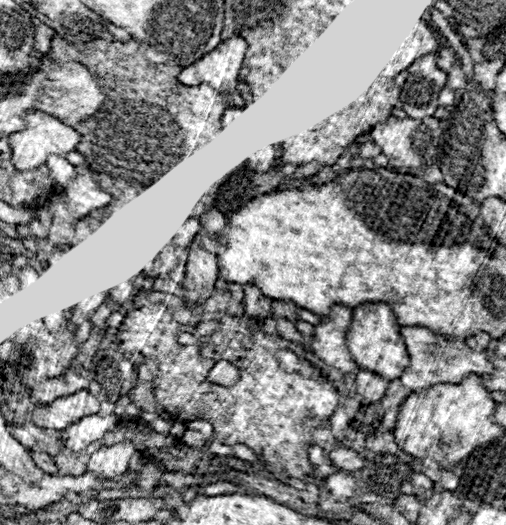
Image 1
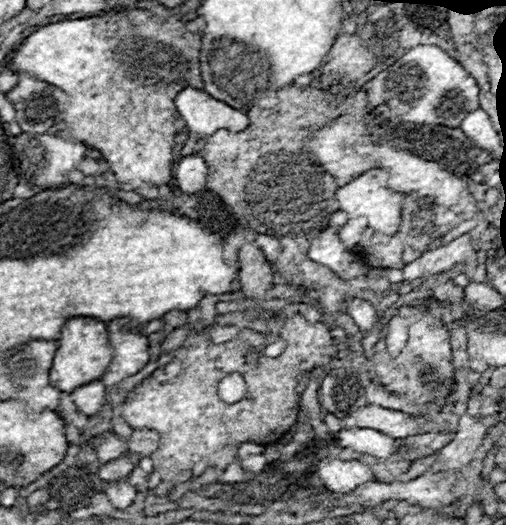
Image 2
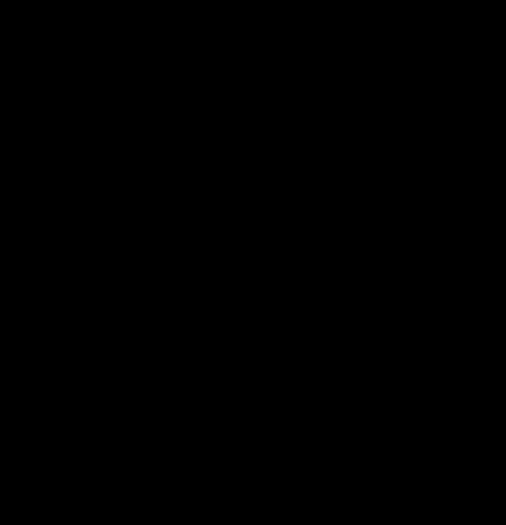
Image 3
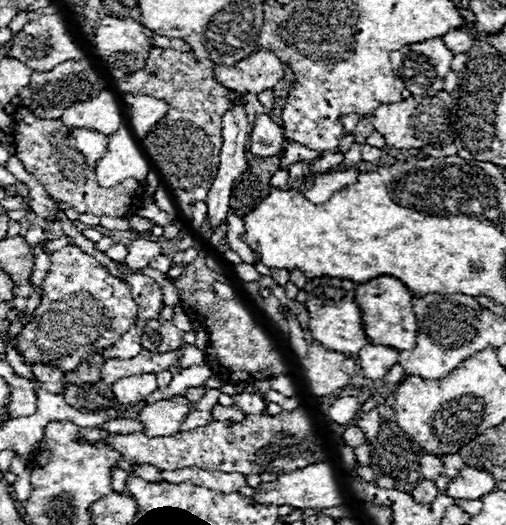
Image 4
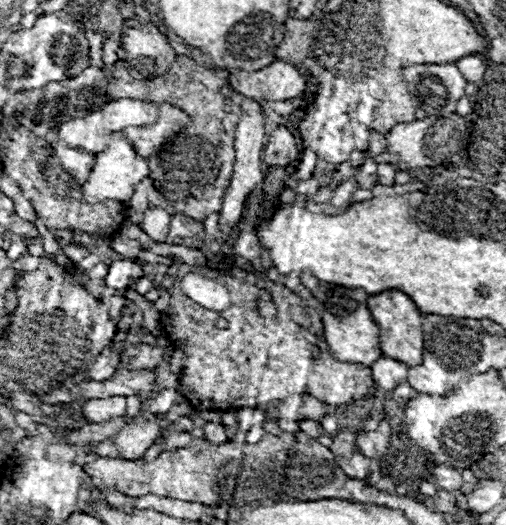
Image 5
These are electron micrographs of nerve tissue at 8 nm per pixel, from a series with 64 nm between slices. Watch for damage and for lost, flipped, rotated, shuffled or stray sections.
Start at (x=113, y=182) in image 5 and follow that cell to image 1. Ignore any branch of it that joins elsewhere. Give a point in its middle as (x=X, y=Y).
(x=43, y=135)

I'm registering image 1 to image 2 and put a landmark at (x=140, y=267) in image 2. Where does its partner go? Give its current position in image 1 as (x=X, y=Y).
(x=313, y=249)

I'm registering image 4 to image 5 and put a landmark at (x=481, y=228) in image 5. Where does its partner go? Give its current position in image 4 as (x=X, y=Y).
(x=472, y=205)

